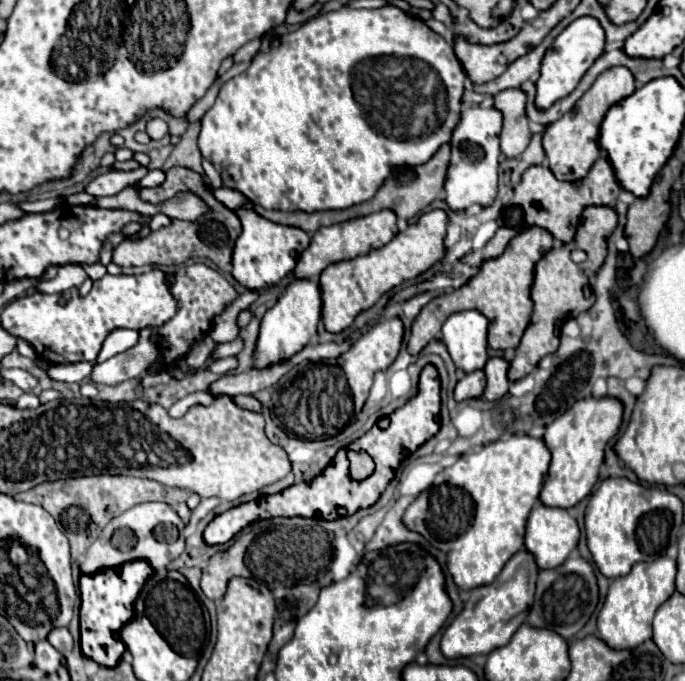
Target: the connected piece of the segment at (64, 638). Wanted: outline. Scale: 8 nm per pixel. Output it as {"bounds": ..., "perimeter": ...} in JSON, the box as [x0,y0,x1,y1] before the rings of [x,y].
{"bounds":[47,628,73,652],"perimeter":[[[53,628],[47,636],[47,640],[59,650],[59,652],[67,652],[73,648],[73,636],[69,634],[67,628]]]}

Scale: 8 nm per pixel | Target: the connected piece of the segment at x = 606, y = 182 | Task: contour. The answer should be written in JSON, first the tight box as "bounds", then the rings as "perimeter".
{"bounds":[513,156,621,242],"perimeter":[[[601,156],[591,172],[577,182],[561,182],[553,176],[553,172],[545,166],[531,166],[523,172],[519,186],[515,188],[515,196],[513,202],[519,204],[525,210],[527,222],[531,226],[539,226],[549,230],[557,240],[561,242],[571,242],[575,236],[575,230],[579,226],[579,218],[585,206],[607,206],[613,200],[617,200],[617,196],[621,194],[621,186],[615,178],[613,166],[609,162],[607,156]]]}

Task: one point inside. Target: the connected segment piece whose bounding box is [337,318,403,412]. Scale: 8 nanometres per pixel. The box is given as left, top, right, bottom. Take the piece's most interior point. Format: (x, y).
(377, 348)

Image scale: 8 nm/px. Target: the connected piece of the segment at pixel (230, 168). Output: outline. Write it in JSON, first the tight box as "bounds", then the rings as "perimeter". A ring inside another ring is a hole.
{"bounds":[199,6,467,212],"perimeter":[[[383,6],[375,10],[353,10],[353,8],[333,10],[311,18],[295,32],[271,38],[269,52],[257,52],[253,56],[251,66],[243,74],[227,80],[221,86],[213,108],[201,120],[199,150],[203,158],[207,158],[221,174],[223,186],[241,192],[251,204],[259,204],[267,210],[283,210],[283,212],[343,210],[371,200],[395,166],[425,164],[439,150],[441,144],[451,140],[455,126],[461,120],[461,100],[465,92],[465,80],[467,80],[467,74],[461,62],[457,60],[453,46],[447,44],[443,36],[433,32],[423,20],[413,18],[395,6]]]}

